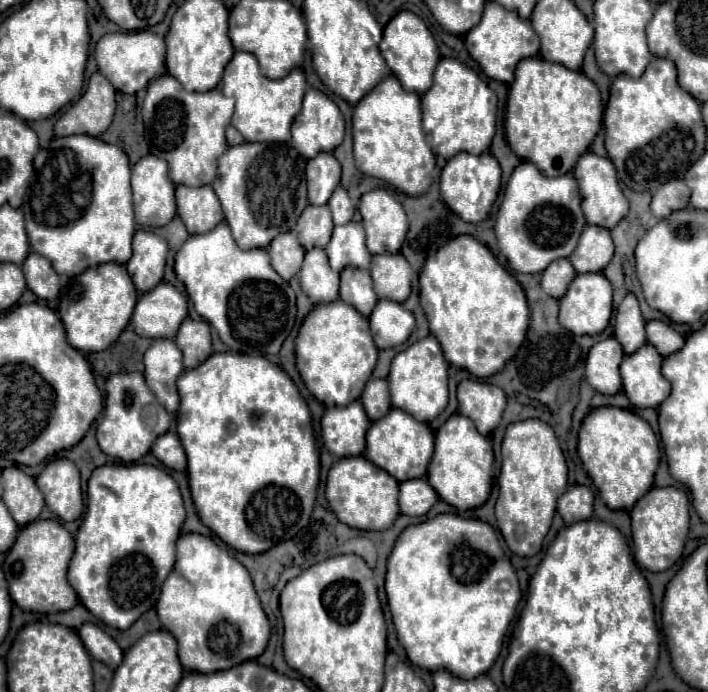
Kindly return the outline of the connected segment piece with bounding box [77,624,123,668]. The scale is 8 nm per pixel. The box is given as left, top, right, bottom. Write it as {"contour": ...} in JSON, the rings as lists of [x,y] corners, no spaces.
{"contour":[[[83,624],[83,626],[77,630],[77,634],[79,634],[81,642],[85,644],[87,652],[89,652],[95,660],[107,664],[109,668],[117,668],[119,662],[123,660],[123,650],[121,650],[121,648],[117,646],[117,642],[115,642],[107,632],[103,632],[99,626],[95,626],[95,624]]]}

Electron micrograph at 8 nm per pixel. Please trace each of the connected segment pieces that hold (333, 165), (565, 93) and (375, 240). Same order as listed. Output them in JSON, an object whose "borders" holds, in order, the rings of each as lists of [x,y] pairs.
{"borders":[[[[321,152],[307,162],[305,178],[309,204],[327,204],[331,190],[335,190],[341,180],[341,166],[333,154]]],[[[539,56],[523,58],[515,68],[515,80],[509,88],[507,114],[505,114],[505,136],[511,150],[521,158],[533,162],[545,176],[563,176],[573,170],[577,158],[589,150],[589,144],[597,136],[603,118],[603,104],[599,88],[583,72],[569,70],[565,66],[547,62]]],[[[385,188],[369,190],[359,200],[359,212],[371,254],[399,252],[407,234],[407,214],[395,196]]]]}

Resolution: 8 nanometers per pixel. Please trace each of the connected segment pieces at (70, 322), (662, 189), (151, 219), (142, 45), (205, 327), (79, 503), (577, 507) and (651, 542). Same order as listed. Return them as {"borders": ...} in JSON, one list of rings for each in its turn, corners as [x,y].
{"borders":[[[[99,264],[69,278],[59,296],[59,316],[67,332],[67,342],[79,352],[101,352],[125,330],[137,302],[137,290],[123,264]]],[[[683,180],[665,182],[663,186],[659,186],[659,190],[653,196],[651,212],[657,220],[663,220],[663,218],[667,218],[667,214],[687,208],[689,196],[691,196],[691,190],[687,190],[687,184]]],[[[143,156],[131,172],[135,220],[143,226],[165,226],[175,216],[175,184],[167,176],[167,162]]],[[[149,30],[139,32],[111,32],[105,34],[95,46],[95,62],[99,72],[115,86],[115,90],[125,94],[135,94],[143,90],[149,80],[163,76],[165,70],[165,40]]],[[[187,318],[175,336],[175,344],[183,352],[185,368],[199,366],[199,362],[205,362],[213,352],[209,324],[205,320]]],[[[59,458],[45,466],[37,476],[37,486],[45,496],[47,508],[57,514],[61,520],[71,522],[83,512],[83,494],[81,494],[81,476],[77,466]]],[[[571,486],[557,502],[559,516],[567,522],[581,522],[593,514],[593,492],[587,486]]],[[[651,488],[631,510],[635,562],[651,572],[671,568],[683,552],[689,530],[689,498],[679,488]]]]}

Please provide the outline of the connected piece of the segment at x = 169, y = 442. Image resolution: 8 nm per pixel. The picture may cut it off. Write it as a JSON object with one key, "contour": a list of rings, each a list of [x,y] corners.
{"contour":[[[167,432],[167,434],[159,436],[155,446],[151,448],[151,454],[161,464],[165,464],[167,468],[173,468],[173,470],[179,470],[179,472],[183,472],[187,468],[185,450],[183,450],[183,446],[181,446],[181,442],[179,442],[175,432]]]}

